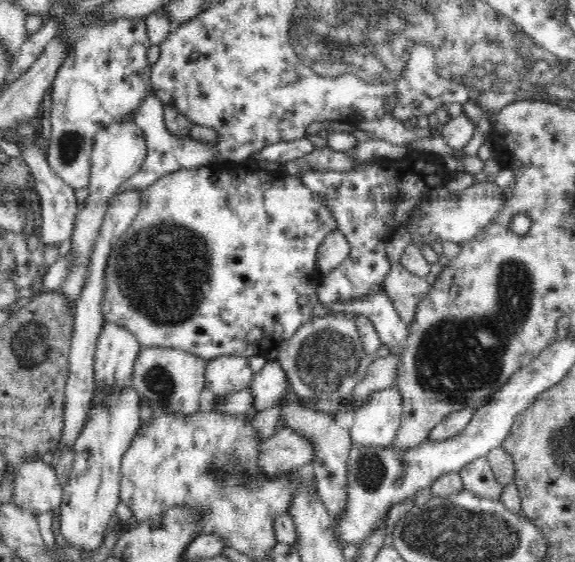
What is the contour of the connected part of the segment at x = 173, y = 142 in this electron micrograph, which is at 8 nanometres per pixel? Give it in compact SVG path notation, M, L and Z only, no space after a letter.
M150 92L143 104L139 105L137 113L133 115L134 121L145 133L145 144L147 144L147 157L141 165L141 169L119 187L118 191L145 191L147 187L151 187L161 179L163 175L171 175L177 169L197 169L197 167L207 167L209 164L216 163L219 158L217 143L209 143L208 141L199 141L198 139L179 139L176 135L168 132L163 118L163 104Z

